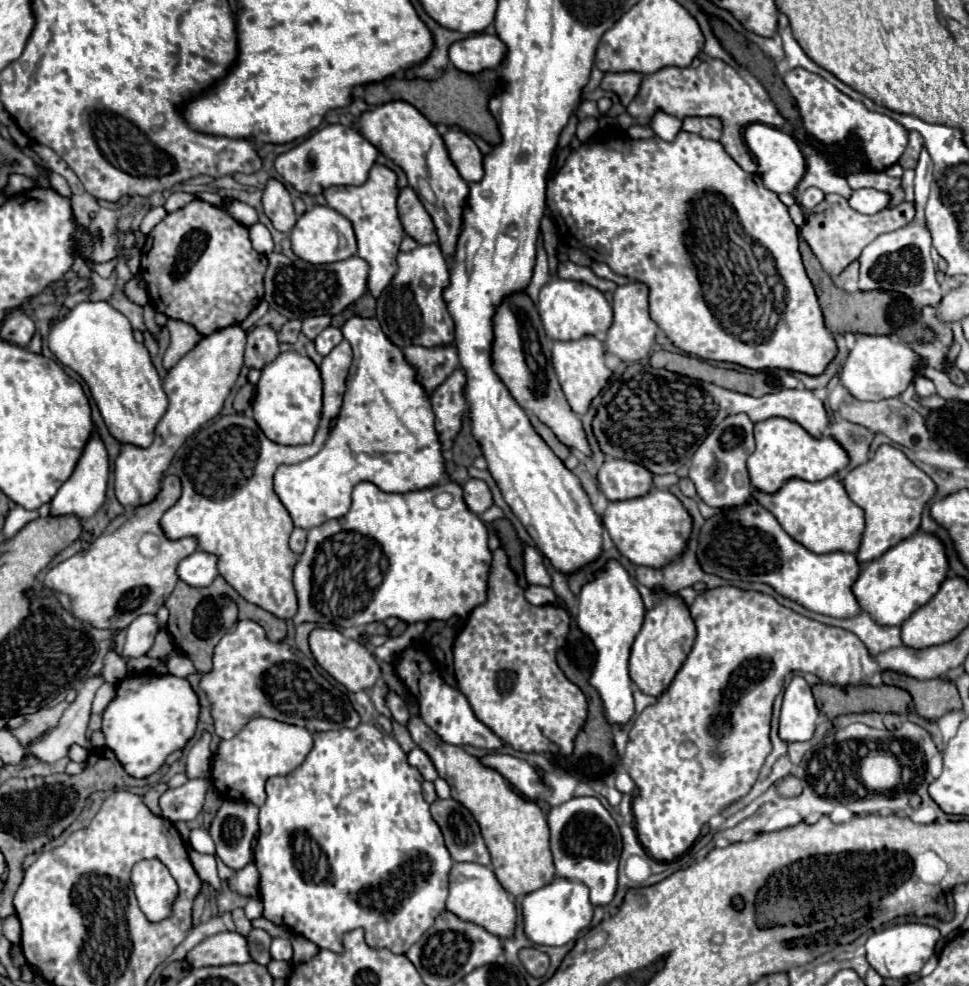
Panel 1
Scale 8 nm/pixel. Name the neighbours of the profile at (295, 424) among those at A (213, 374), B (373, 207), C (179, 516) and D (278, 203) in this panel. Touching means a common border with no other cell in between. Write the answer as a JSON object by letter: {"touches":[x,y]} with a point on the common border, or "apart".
{"A":"apart","B":"apart","C":{"touches":[316,428]},"D":"apart"}

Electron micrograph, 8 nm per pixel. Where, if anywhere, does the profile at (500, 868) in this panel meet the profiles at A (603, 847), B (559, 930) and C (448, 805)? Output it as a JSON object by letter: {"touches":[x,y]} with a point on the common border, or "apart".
{"A":{"touches":[549,845]},"B":{"touches":[539,887]},"C":{"touches":[478,825]}}

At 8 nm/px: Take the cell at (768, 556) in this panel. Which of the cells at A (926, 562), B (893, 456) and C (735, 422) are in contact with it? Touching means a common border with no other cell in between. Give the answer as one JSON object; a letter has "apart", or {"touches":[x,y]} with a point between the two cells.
{"A":{"touches":[852,591]},"B":{"touches":[856,559]},"C":{"touches":[734,505]}}

